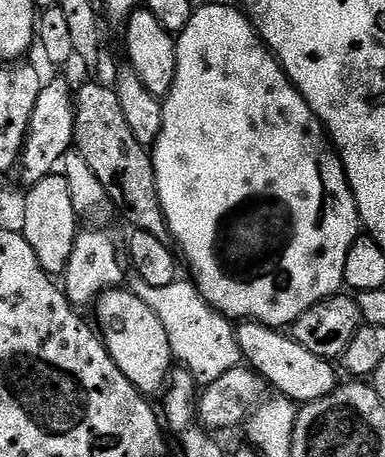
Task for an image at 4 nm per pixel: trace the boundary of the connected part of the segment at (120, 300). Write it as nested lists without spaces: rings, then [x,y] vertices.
[[[131,289],[105,291],[94,304],[98,334],[104,341],[114,365],[126,373],[126,377],[145,397],[159,396],[163,392],[174,367],[170,337],[162,329],[162,321],[154,317],[154,309],[146,305]]]

